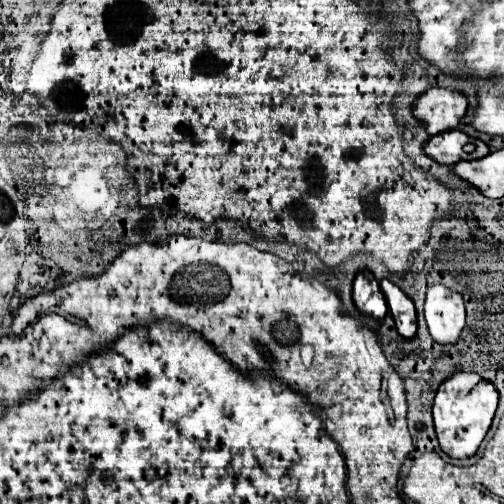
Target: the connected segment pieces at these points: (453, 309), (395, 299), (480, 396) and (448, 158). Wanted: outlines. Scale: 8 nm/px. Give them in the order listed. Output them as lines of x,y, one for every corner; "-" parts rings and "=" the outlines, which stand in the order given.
434,284
426,292
424,316
428,322
430,336
440,344
452,344
460,338
466,325
466,310
462,294
=
382,280
380,288
386,296
388,308
396,320
396,328
404,338
412,338
416,334
416,310
412,300
390,280
=
456,372
436,392
432,414
440,448
450,458
470,458
482,444
498,406
498,390
488,380
470,372
=
448,130
432,136
424,144
424,152
436,162
452,166
462,160
484,158
490,152
490,148
482,140
474,140
460,130

